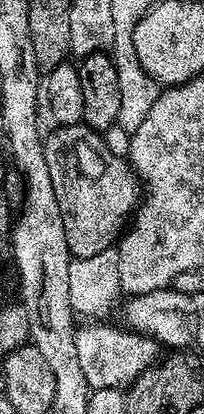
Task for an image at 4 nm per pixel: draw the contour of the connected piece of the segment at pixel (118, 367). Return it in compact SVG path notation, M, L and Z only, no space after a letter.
M107 325L78 326L75 332L81 370L92 390L119 388L128 390L143 372L157 361L160 346L149 336Z

